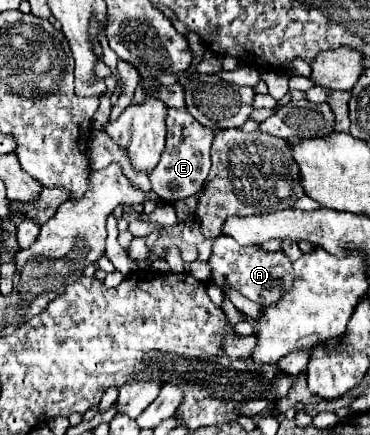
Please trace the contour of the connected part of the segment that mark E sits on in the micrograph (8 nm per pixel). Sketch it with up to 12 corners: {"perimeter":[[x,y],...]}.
{"perimeter":[[167,112],[165,150],[149,178],[163,202],[197,194],[213,130]]}

